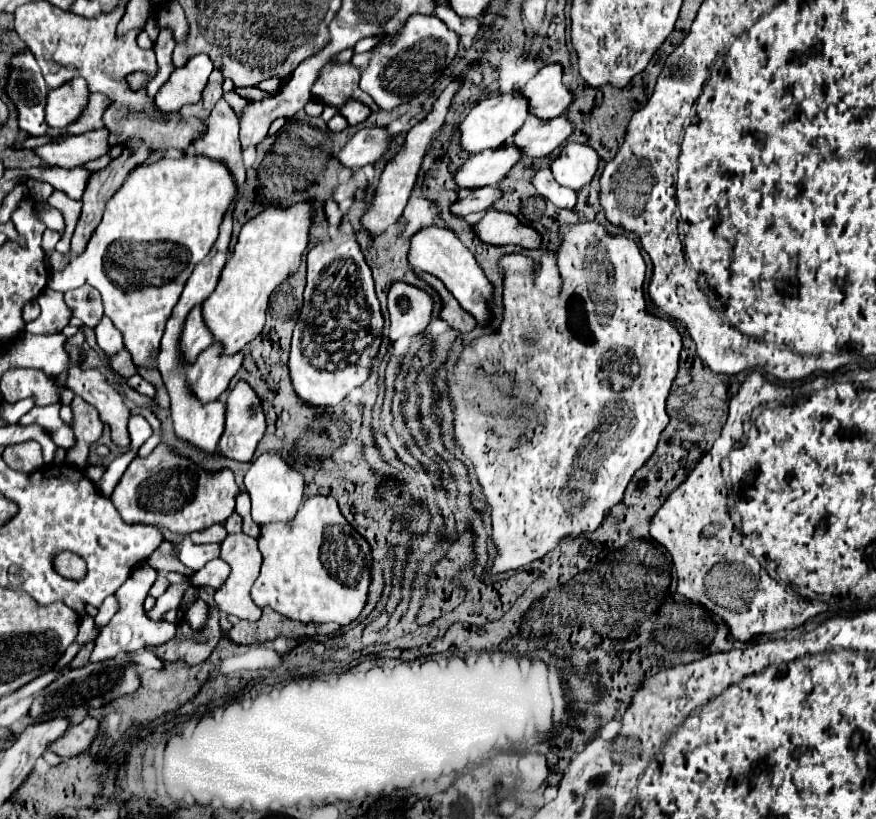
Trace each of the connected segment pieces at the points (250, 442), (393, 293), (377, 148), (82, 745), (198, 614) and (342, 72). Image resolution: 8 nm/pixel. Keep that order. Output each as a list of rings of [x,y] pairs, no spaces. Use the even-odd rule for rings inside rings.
[[[239,381],[233,387],[233,391],[229,393],[225,417],[227,417],[227,421],[225,421],[225,431],[221,435],[221,441],[219,441],[219,449],[223,451],[225,457],[237,459],[237,461],[251,461],[251,457],[257,449],[257,443],[261,441],[261,437],[267,431],[267,421],[265,421],[265,413],[261,407],[261,397],[247,381]]]
[[[393,281],[389,287],[389,339],[399,339],[403,335],[419,335],[431,323],[435,297],[425,289],[409,285],[405,281]]]
[[[383,127],[361,129],[341,149],[339,161],[345,167],[359,169],[367,163],[377,163],[385,153],[389,153],[391,145],[393,145],[393,135],[387,129],[383,129]]]
[[[87,717],[83,723],[71,727],[61,739],[51,743],[49,749],[63,759],[77,757],[93,745],[97,735],[99,735],[99,721],[93,719],[93,717]]]
[[[197,599],[191,609],[185,613],[185,619],[189,623],[189,627],[193,631],[203,631],[205,625],[207,625],[207,619],[209,619],[209,607],[203,599]]]
[[[329,63],[315,83],[313,95],[321,97],[325,105],[333,105],[337,109],[341,109],[349,99],[355,99],[365,103],[373,113],[381,111],[379,105],[365,91],[357,91],[357,71],[359,69],[353,65]]]

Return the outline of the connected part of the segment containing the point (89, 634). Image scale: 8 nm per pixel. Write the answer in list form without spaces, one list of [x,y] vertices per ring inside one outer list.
[[[85,613],[81,623],[79,623],[79,635],[77,635],[75,643],[81,645],[81,647],[87,645],[87,643],[93,643],[99,637],[99,631],[101,631],[101,627],[95,625],[95,619],[89,613]]]

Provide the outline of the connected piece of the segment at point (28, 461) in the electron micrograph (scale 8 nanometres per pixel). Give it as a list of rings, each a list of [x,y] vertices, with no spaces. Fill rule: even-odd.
[[[35,440],[7,445],[1,457],[11,469],[21,471],[21,473],[35,473],[43,467],[42,449]]]

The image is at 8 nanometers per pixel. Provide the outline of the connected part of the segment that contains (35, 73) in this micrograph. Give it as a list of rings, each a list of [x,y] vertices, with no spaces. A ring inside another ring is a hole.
[[[25,51],[25,55],[17,55],[11,65],[25,71],[25,81],[21,81],[17,75],[11,75],[5,89],[9,99],[19,109],[19,127],[29,135],[45,135],[49,131],[49,125],[45,123],[47,85],[41,69],[31,51]]]

